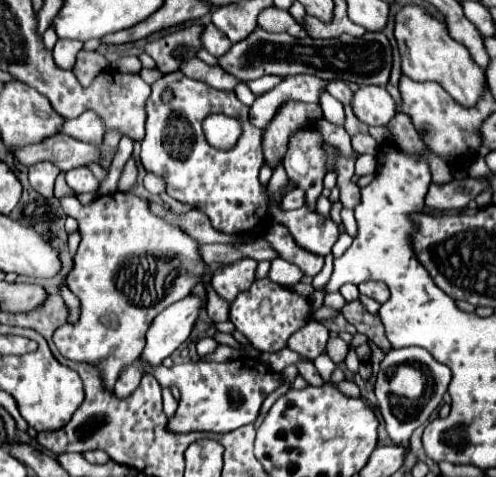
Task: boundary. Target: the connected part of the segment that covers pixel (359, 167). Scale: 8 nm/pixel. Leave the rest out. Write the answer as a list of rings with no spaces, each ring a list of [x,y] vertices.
[[[359,156],[357,164],[355,164],[355,174],[357,176],[367,176],[367,174],[373,174],[375,172],[375,156]]]

